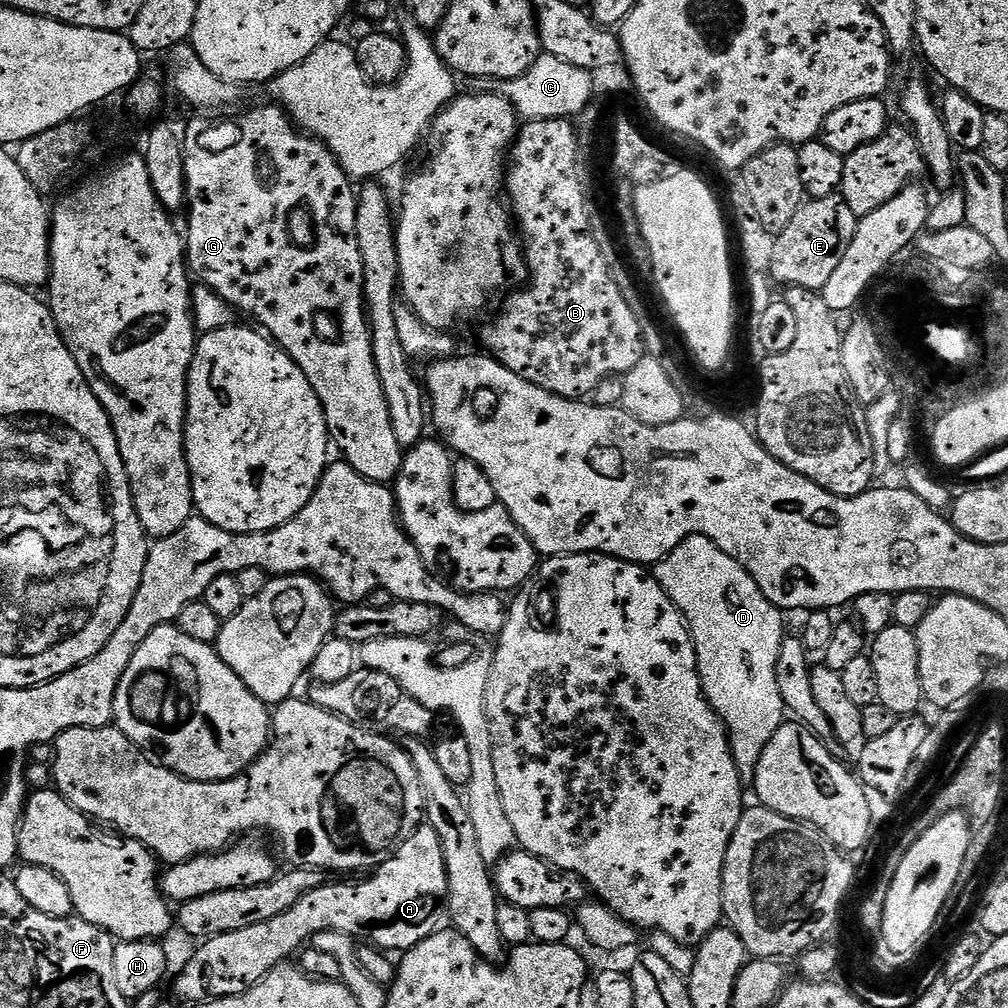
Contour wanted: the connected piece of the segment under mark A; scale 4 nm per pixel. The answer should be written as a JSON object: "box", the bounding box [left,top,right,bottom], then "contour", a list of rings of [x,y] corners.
{"box":[173,822,448,1005],"contour":[[[427,822],[421,823],[410,839],[369,876],[372,877],[361,884],[325,882],[298,898],[278,918],[246,926],[246,930],[209,936],[177,974],[173,994],[184,1004],[207,1005],[213,1000],[250,992],[259,980],[264,980],[279,964],[291,961],[320,932],[341,932],[385,953],[403,954],[441,927],[440,919],[445,919],[448,902],[446,858],[438,834]]]}

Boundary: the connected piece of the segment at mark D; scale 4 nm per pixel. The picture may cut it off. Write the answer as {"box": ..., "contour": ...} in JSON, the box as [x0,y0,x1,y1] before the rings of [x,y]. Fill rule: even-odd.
{"box":[654,536,786,786],"contour":[[[687,536],[666,559],[655,564],[654,575],[685,618],[696,647],[696,665],[700,671],[704,696],[724,721],[741,782],[745,786],[751,785],[756,778],[758,758],[762,758],[762,750],[766,750],[766,742],[770,742],[770,738],[774,738],[776,731],[786,722],[786,709],[782,694],[778,694],[776,673],[778,650],[782,650],[786,635],[785,613],[764,597],[752,575],[741,564],[734,562],[730,554],[723,552],[705,536]]]}

